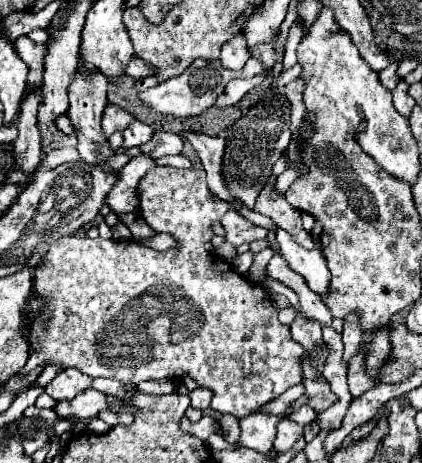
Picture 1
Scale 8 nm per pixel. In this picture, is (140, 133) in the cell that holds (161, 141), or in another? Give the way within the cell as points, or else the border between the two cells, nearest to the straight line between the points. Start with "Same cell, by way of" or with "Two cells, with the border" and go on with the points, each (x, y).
Two cells, with the border (140, 147), (152, 139), (152, 136), (155, 134), (155, 131)

